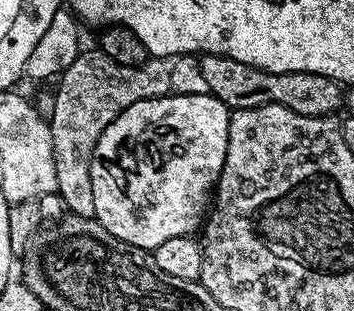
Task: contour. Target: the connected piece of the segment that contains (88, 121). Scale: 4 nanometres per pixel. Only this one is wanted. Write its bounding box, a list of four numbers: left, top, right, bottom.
[48,50,171,219]

